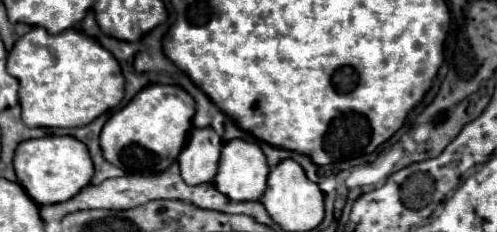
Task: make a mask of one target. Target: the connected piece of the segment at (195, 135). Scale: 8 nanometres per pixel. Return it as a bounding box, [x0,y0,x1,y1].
[179,128,223,186]

